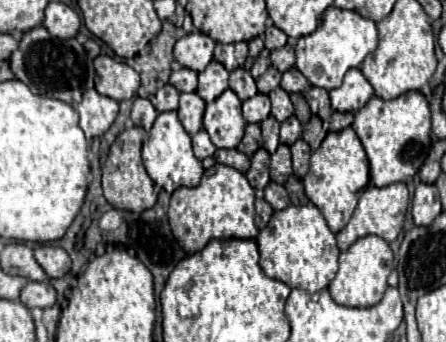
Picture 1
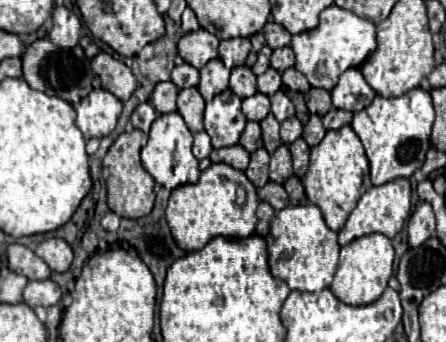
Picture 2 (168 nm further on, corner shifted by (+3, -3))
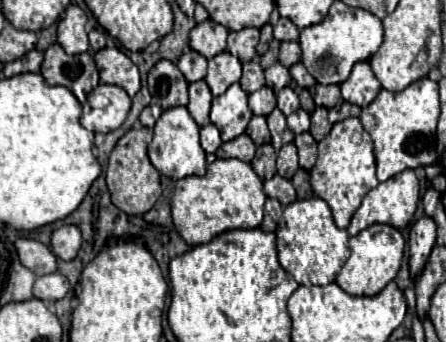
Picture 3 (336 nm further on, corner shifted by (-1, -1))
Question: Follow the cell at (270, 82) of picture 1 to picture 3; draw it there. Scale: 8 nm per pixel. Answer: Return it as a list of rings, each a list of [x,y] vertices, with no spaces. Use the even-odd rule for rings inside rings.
[[[275,62],[273,66],[269,66],[269,68],[265,70],[265,78],[267,78],[267,86],[271,86],[271,90],[273,90],[275,94],[291,82],[289,68],[283,66],[281,62]]]

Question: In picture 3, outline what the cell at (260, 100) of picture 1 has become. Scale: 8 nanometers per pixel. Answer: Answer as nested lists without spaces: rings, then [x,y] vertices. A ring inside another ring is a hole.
[[[269,86],[259,88],[257,92],[249,94],[249,106],[251,106],[253,114],[259,114],[259,116],[271,114],[271,110],[277,106],[277,102],[275,102],[275,92],[273,92]]]

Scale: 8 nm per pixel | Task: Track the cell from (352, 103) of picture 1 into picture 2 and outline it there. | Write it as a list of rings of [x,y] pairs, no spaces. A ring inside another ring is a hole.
[[[349,68],[339,76],[337,86],[331,90],[333,106],[347,112],[359,112],[371,104],[375,90],[365,82],[359,68]]]

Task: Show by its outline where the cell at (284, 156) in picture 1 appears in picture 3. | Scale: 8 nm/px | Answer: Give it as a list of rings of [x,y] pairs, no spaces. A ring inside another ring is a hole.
[[[285,144],[279,154],[277,154],[277,174],[283,178],[293,178],[293,174],[297,172],[299,162],[297,162],[297,148],[295,144]]]

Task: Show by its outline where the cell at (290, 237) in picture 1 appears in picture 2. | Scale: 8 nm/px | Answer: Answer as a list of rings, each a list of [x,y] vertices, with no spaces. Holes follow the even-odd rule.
[[[315,204],[287,206],[271,220],[271,230],[265,236],[271,274],[283,280],[291,290],[321,292],[333,280],[339,258],[337,232],[329,230],[321,210]]]

